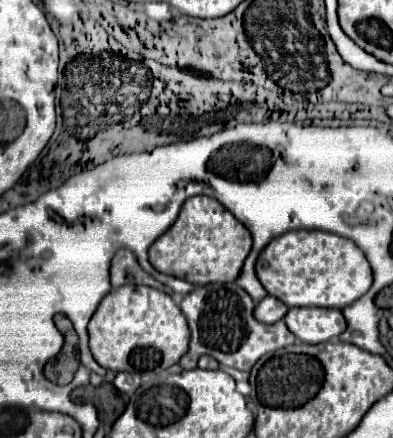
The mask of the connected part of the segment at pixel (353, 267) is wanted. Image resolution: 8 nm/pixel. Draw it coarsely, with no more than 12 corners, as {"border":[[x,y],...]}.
{"border":[[292,230],[256,274],[286,306],[344,308],[372,286],[348,238]]}

